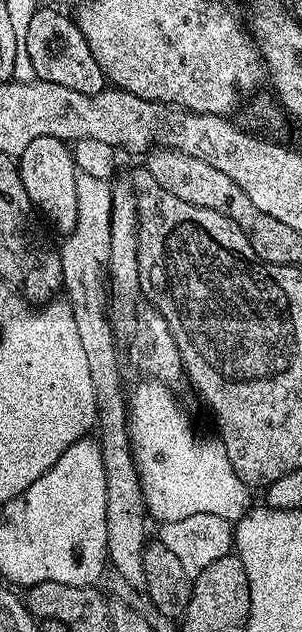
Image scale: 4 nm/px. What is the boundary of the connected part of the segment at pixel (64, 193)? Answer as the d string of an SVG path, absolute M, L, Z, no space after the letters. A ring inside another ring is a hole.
M40 136L19 155L18 165L22 176L23 187L30 196L32 205L37 211L47 216L60 228L68 233L77 224L77 196L80 193L80 180L72 151L67 143L57 137Z

